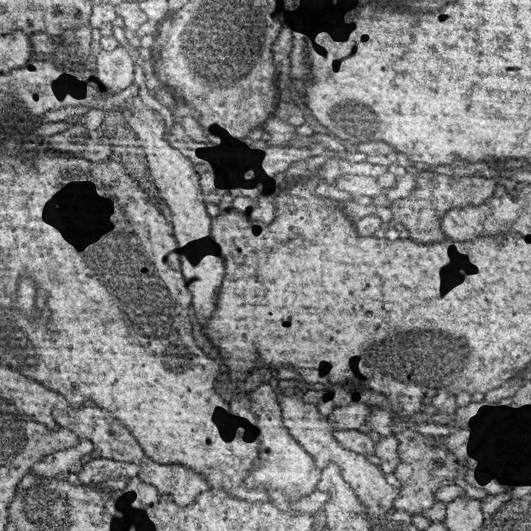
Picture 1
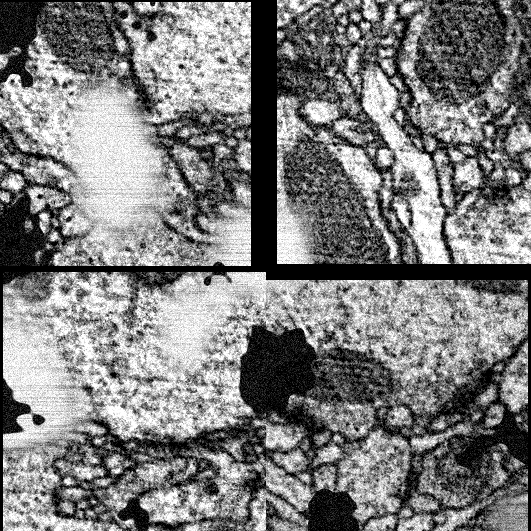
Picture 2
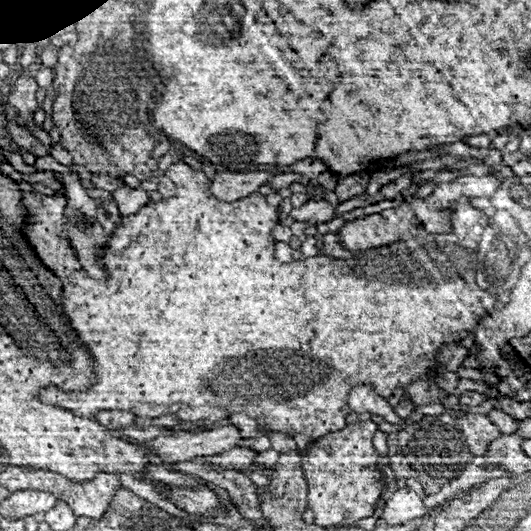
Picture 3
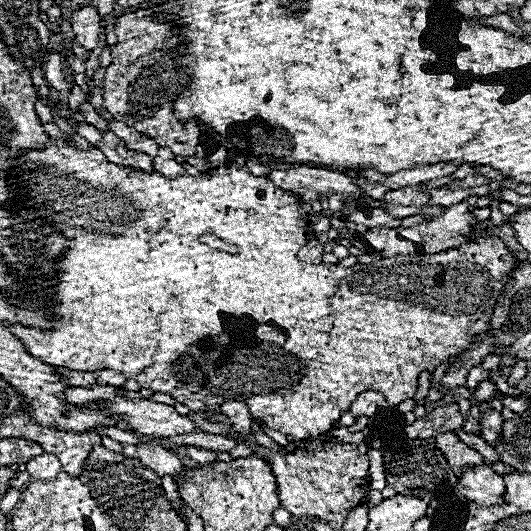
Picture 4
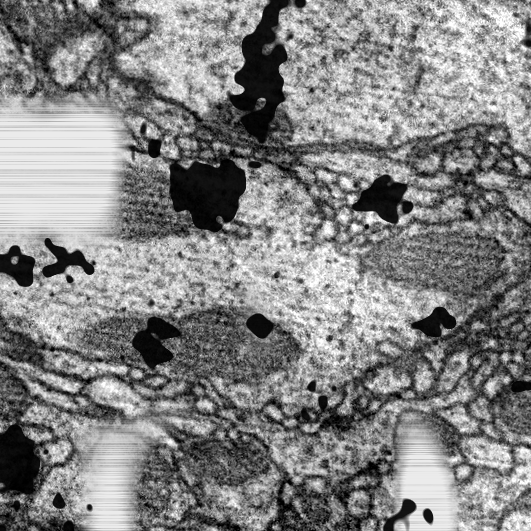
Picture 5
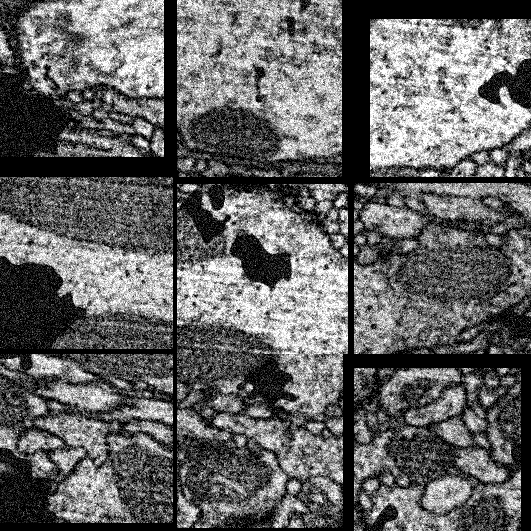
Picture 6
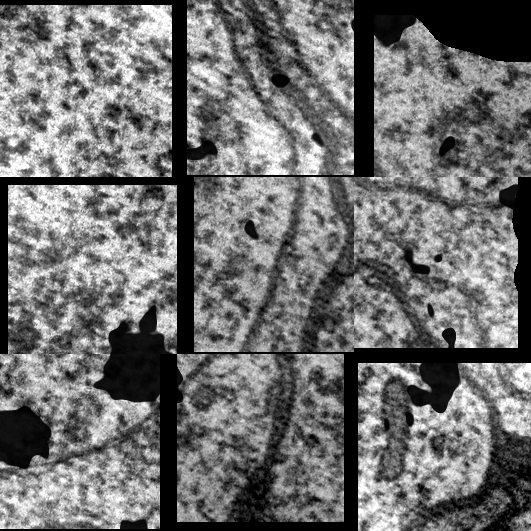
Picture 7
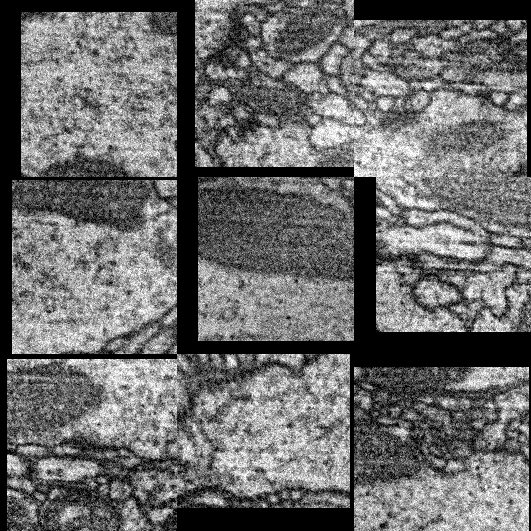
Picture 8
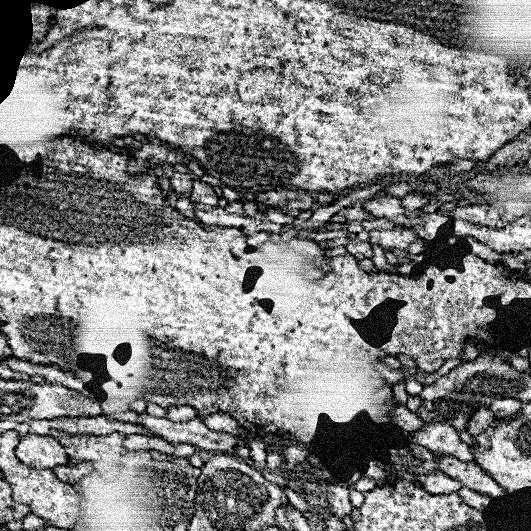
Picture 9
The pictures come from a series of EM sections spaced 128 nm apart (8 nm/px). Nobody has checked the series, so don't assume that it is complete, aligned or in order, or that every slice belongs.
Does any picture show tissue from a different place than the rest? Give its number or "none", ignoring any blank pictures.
7

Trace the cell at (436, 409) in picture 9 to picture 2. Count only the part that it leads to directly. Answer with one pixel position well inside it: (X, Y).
(400, 417)

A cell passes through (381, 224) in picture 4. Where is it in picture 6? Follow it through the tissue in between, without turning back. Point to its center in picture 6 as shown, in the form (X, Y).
(455, 210)

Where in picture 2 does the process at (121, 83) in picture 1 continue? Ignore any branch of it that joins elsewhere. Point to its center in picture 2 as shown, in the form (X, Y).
(355, 60)

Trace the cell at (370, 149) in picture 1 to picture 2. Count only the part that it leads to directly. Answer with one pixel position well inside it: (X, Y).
(82, 428)

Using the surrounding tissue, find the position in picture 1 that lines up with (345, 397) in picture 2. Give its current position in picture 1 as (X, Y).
(395, 374)

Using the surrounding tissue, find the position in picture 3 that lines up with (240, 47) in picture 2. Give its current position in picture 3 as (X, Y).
(212, 332)

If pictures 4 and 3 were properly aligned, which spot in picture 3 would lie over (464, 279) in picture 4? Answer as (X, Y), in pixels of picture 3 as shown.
(438, 254)

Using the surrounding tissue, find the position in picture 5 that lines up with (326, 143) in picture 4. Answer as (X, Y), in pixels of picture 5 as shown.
(331, 122)

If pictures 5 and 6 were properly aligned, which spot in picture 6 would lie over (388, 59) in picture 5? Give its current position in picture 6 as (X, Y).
(410, 85)

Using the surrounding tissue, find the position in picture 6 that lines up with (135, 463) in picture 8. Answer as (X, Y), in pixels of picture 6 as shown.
(271, 419)

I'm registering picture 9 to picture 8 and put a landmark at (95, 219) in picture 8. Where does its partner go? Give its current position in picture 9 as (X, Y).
(471, 42)

